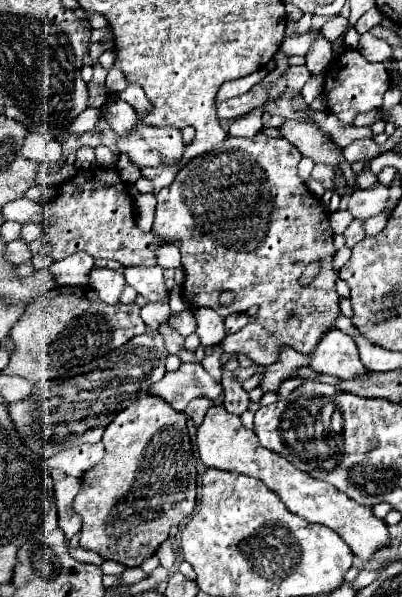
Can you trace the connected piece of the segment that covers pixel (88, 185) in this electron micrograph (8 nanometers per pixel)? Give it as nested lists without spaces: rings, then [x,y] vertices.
[[[90,169],[86,171],[78,171],[68,183],[64,183],[62,187],[58,187],[56,199],[46,203],[44,209],[44,233],[30,243],[32,253],[50,253],[54,257],[54,261],[68,257],[76,251],[86,251],[92,257],[104,257],[104,259],[114,259],[118,263],[122,263],[124,267],[128,265],[156,265],[156,257],[154,257],[154,249],[166,241],[160,241],[160,237],[156,237],[154,233],[142,233],[136,223],[134,223],[134,209],[132,209],[132,197],[128,193],[128,187],[120,181],[118,171],[114,169]]]

